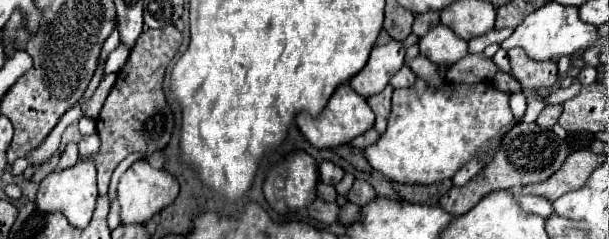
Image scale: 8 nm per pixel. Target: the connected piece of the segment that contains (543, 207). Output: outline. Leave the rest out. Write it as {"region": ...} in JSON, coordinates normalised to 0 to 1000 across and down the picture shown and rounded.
{"region":[[[849,808],[846,824],[859,858],[859,874],[869,883],[869,891],[882,891],[888,908],[901,908],[908,891],[908,858],[895,824],[859,824],[856,808]]]}

